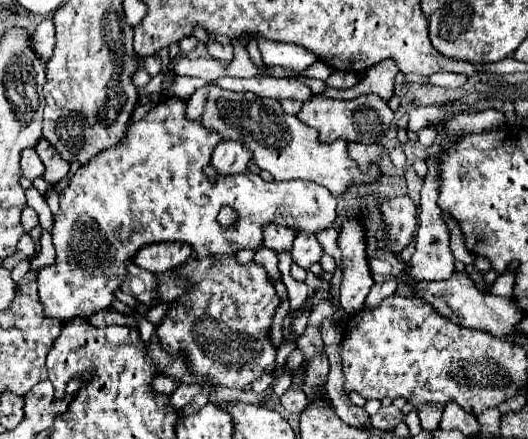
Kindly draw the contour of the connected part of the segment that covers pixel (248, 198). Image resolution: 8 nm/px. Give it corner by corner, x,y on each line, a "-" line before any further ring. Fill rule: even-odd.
166,98
156,104
156,108
152,108
142,120
128,128
128,134
120,146
104,150
104,154
98,154
98,158
92,158
88,166
80,168
62,194
56,194
54,188
48,190
46,202
54,214
52,242
56,248
56,264
38,272
40,302
44,312
48,312
48,318
68,322
76,316
88,318
90,314
108,308
116,300
114,290
120,288
124,274
128,274
126,264
142,246
152,242
186,242
194,248
198,258
204,258
208,254
232,254
242,248
258,250
264,242
262,230
268,224
306,230
308,234
332,228
336,220
336,198
328,194
324,186
304,180
264,182
250,170
219,175
216,182
210,182
204,174
204,166
210,164
212,150
220,140
222,136
214,130
208,130
204,124
186,118
184,100
-
222,206
232,206
240,214
240,222
230,226
228,232
216,222

